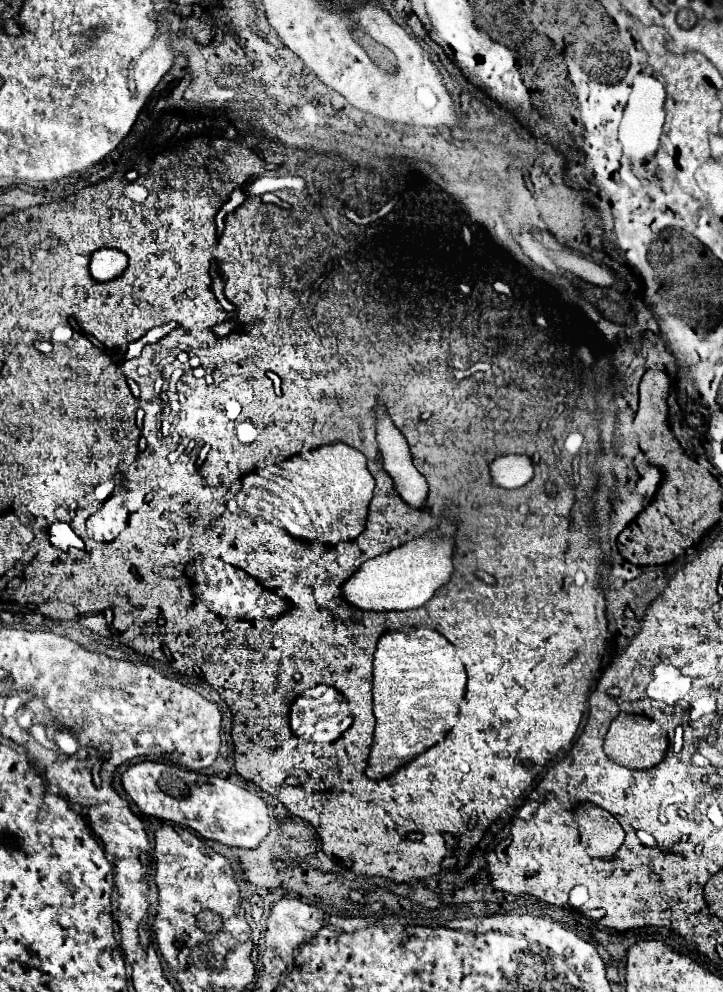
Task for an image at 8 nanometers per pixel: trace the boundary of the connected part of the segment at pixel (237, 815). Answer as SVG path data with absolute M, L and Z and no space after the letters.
M144 760L132 764L124 776L122 786L132 802L148 816L176 822L188 830L194 830L202 838L218 840L226 846L256 848L268 836L268 810L264 800L220 776L204 776L178 766Z

